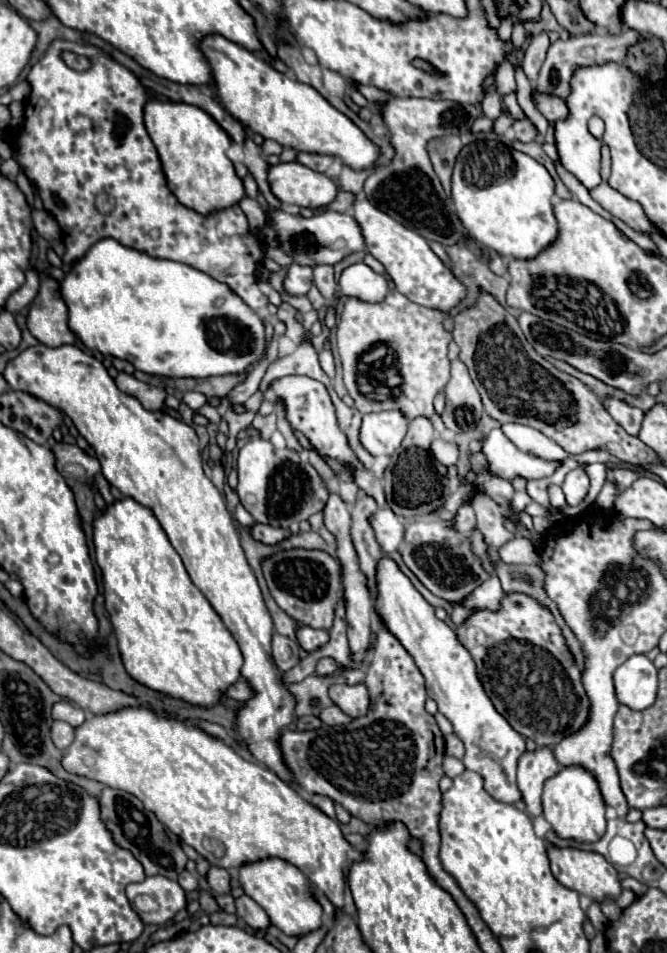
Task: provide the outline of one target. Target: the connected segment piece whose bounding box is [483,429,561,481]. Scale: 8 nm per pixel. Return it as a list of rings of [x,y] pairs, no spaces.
[[[493,429],[483,445],[483,453],[489,461],[489,471],[503,479],[513,479],[515,475],[521,475],[525,479],[543,479],[551,477],[559,467],[561,461],[545,461],[531,457],[523,451],[519,451],[501,429]]]

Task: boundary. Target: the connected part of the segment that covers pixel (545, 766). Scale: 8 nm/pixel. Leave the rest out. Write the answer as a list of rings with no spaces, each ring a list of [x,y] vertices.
[[[537,749],[535,753],[527,751],[519,759],[519,769],[517,769],[517,785],[523,795],[523,801],[527,805],[527,813],[531,819],[541,815],[541,793],[543,785],[553,773],[557,773],[561,765],[555,761],[551,749]]]

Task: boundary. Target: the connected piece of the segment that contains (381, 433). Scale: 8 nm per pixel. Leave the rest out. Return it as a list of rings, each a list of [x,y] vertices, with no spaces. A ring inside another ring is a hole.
[[[381,411],[363,415],[359,441],[373,455],[391,455],[407,433],[407,419],[399,411]]]

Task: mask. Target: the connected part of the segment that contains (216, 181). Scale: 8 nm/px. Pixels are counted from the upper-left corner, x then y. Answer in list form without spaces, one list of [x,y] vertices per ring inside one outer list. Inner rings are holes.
[[[149,101],[145,105],[145,127],[157,147],[169,189],[181,205],[201,215],[211,215],[237,205],[245,197],[243,181],[227,157],[231,139],[203,109],[185,103]]]

